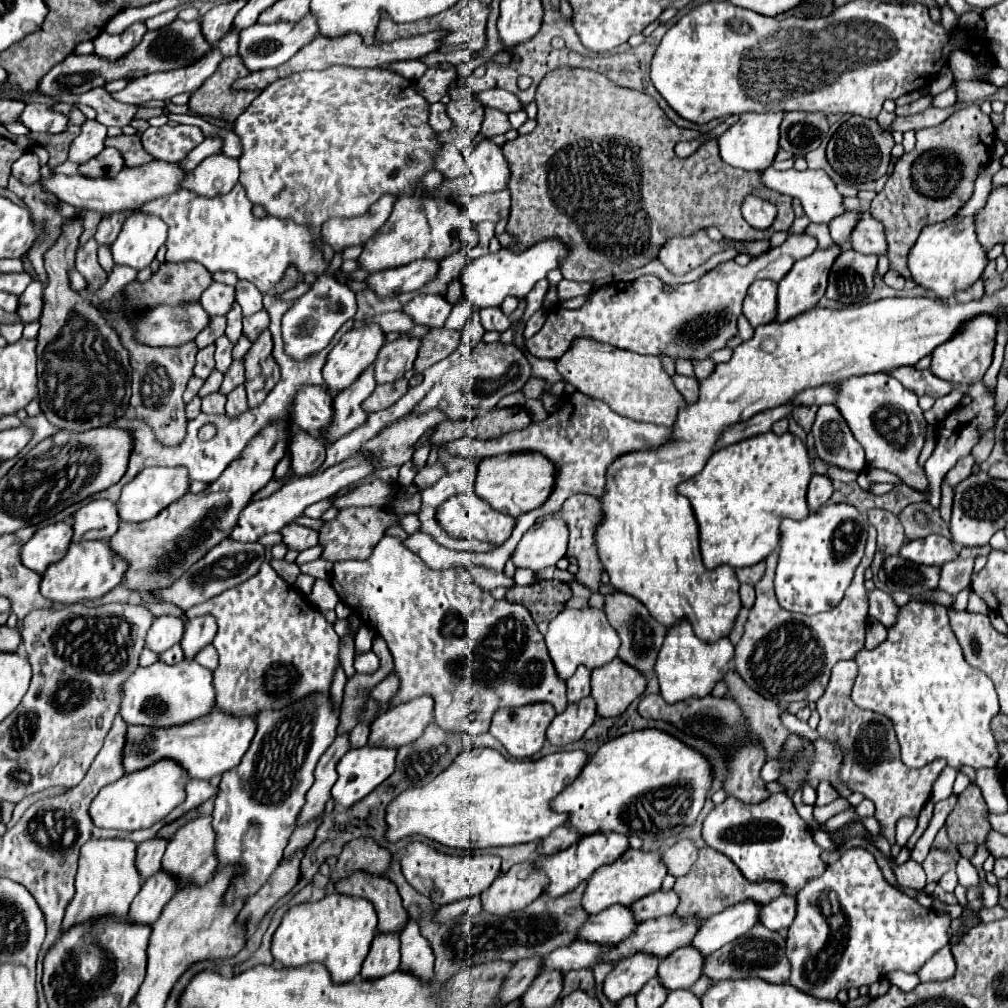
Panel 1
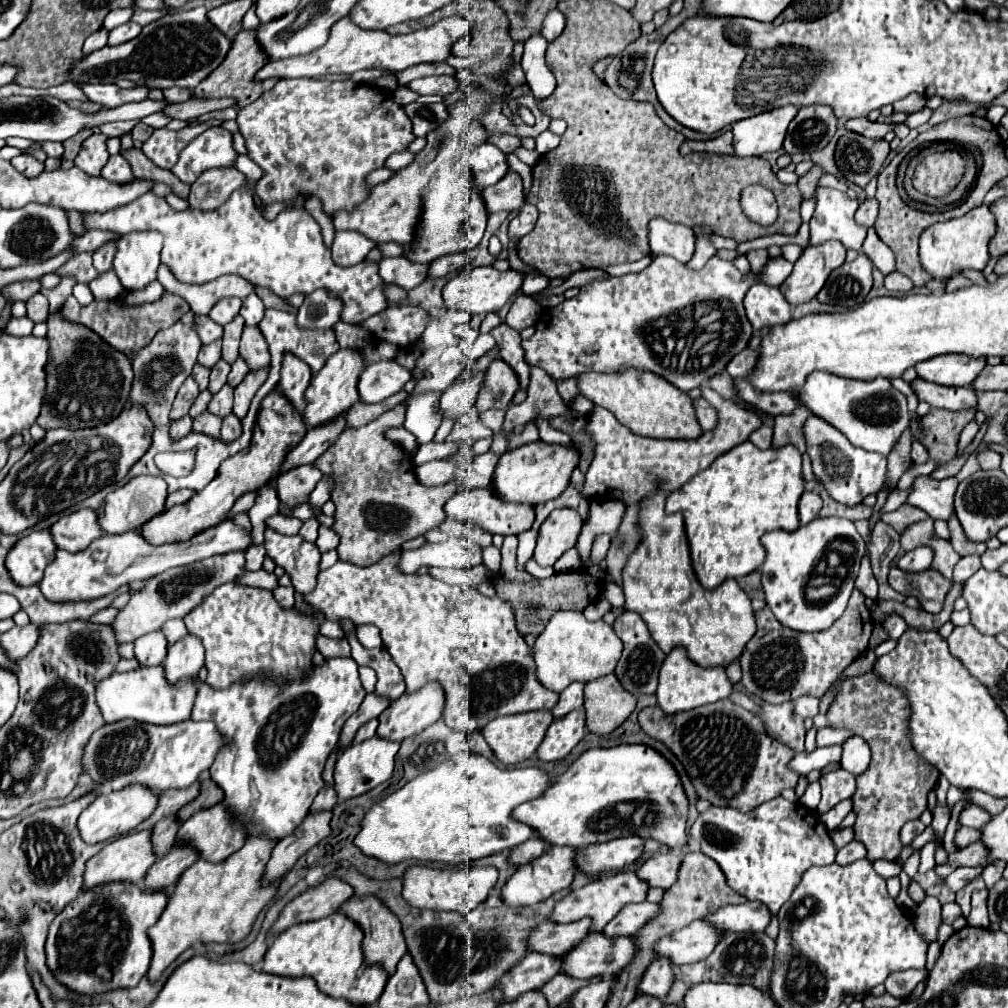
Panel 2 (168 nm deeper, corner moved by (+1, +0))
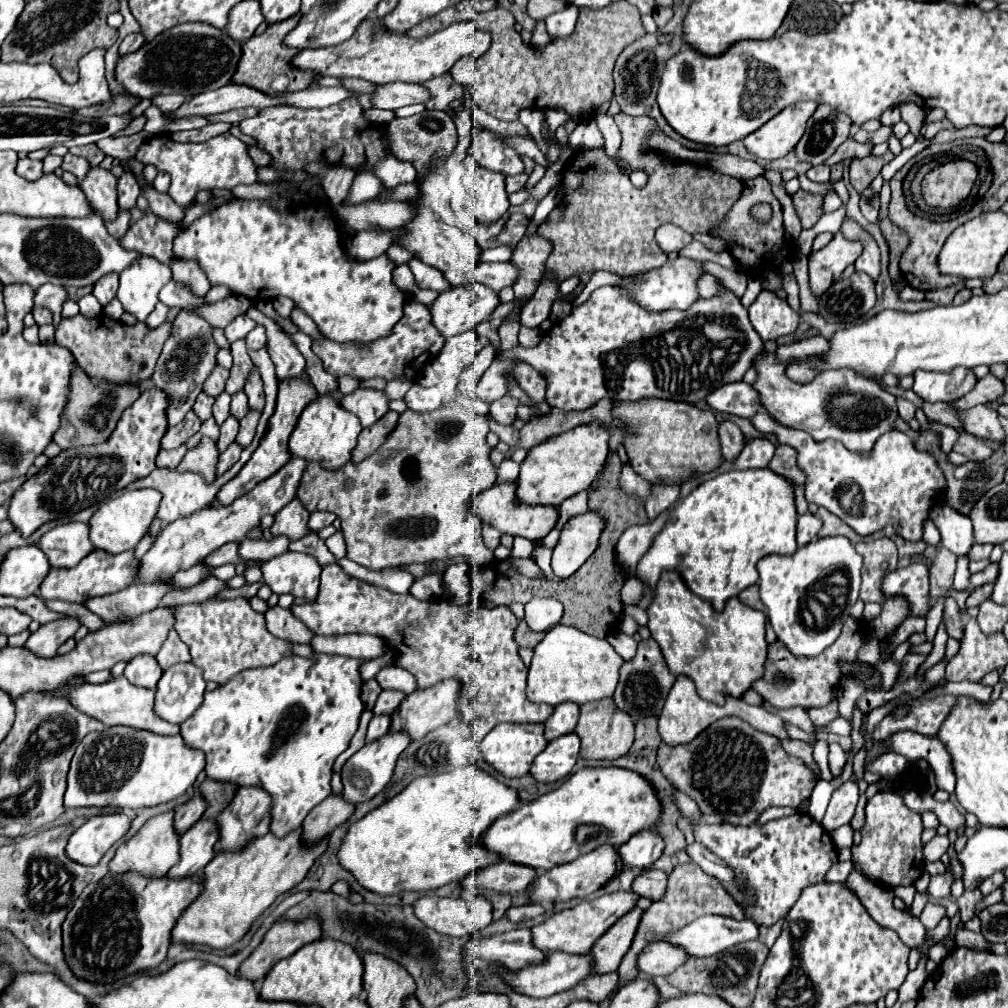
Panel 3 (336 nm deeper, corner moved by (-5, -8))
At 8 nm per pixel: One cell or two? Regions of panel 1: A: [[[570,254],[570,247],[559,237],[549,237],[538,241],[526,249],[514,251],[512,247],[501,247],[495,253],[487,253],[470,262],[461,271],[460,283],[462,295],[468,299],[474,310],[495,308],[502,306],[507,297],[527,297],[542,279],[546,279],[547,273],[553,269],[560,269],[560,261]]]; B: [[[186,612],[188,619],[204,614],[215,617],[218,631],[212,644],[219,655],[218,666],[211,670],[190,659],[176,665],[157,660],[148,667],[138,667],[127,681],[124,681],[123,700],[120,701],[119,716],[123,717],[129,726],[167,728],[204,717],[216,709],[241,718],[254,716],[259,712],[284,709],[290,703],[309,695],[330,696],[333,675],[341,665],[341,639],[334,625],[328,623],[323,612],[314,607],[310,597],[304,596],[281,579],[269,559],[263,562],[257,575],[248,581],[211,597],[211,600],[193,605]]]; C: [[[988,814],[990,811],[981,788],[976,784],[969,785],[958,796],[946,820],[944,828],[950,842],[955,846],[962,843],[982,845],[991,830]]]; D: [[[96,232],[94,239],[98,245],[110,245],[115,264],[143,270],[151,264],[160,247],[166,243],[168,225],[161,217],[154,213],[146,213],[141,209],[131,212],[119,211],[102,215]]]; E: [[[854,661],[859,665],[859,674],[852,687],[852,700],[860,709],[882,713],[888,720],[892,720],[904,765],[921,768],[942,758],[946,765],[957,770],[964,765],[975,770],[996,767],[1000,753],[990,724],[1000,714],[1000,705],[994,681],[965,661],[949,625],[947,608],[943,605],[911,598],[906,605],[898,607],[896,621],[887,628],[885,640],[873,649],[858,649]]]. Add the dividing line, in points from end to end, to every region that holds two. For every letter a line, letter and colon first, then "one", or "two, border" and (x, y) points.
A: one
B: two, border (212, 670), (211, 677), (215, 689), (215, 706), (217, 708)
C: one
D: two, border (128, 212), (117, 236), (110, 246)
E: one

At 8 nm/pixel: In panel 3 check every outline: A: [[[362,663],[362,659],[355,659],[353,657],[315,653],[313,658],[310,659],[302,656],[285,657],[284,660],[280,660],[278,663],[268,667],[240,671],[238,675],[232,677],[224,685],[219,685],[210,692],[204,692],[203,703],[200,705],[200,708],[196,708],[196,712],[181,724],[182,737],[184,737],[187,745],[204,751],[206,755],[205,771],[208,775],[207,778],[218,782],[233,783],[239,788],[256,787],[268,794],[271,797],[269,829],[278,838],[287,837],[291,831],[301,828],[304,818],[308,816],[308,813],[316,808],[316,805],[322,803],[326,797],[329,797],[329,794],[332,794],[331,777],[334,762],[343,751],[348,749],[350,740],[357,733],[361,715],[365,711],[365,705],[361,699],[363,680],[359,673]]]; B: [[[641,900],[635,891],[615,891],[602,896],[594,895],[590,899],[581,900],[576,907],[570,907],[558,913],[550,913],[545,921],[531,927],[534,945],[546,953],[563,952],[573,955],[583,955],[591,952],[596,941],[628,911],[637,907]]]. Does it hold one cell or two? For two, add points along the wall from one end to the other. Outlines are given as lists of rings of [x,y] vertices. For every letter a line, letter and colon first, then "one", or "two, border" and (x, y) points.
A: one
B: one

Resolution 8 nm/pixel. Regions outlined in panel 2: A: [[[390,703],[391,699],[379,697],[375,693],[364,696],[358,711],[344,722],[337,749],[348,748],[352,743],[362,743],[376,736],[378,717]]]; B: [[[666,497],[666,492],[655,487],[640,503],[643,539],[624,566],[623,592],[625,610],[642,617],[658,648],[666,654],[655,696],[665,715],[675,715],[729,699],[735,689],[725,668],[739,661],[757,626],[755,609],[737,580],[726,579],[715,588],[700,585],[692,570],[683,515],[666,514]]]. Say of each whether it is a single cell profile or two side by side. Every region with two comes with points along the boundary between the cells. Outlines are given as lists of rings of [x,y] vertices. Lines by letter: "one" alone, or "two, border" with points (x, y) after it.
A: two, border (377, 718), (367, 720), (356, 731), (353, 736), (353, 742)
B: two, border (666, 654), (679, 646), (698, 665), (703, 667), (722, 666), (724, 668)

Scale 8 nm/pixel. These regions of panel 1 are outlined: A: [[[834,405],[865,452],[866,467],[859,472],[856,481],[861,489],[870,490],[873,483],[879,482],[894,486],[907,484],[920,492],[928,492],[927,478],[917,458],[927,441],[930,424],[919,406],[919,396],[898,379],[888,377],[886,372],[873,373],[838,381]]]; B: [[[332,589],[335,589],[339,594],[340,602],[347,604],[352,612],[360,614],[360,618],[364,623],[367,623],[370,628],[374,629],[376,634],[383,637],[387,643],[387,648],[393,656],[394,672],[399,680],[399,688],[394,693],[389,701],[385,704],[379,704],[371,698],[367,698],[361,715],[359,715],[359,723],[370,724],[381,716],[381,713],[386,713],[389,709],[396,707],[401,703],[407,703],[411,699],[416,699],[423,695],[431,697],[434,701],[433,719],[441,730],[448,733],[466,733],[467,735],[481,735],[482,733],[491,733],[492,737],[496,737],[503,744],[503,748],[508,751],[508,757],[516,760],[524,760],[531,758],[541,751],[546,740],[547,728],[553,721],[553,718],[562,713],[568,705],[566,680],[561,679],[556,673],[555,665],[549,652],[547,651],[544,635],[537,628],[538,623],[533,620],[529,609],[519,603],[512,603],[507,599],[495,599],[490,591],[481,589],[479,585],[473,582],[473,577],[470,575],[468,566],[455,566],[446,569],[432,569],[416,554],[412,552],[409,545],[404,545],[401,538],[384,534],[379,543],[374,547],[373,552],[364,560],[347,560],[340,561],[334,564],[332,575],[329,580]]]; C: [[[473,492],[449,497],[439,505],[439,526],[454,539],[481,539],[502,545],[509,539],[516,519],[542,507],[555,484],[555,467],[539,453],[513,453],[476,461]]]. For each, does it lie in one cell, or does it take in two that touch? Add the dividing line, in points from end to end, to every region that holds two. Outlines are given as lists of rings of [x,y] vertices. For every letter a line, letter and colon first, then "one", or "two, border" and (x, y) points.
A: two, border (866, 466), (893, 472), (904, 483)
B: two, border (557, 713), (546, 701), (501, 707), (492, 715), (489, 729)
C: two, border (473, 492), (492, 508), (504, 512), (515, 520)

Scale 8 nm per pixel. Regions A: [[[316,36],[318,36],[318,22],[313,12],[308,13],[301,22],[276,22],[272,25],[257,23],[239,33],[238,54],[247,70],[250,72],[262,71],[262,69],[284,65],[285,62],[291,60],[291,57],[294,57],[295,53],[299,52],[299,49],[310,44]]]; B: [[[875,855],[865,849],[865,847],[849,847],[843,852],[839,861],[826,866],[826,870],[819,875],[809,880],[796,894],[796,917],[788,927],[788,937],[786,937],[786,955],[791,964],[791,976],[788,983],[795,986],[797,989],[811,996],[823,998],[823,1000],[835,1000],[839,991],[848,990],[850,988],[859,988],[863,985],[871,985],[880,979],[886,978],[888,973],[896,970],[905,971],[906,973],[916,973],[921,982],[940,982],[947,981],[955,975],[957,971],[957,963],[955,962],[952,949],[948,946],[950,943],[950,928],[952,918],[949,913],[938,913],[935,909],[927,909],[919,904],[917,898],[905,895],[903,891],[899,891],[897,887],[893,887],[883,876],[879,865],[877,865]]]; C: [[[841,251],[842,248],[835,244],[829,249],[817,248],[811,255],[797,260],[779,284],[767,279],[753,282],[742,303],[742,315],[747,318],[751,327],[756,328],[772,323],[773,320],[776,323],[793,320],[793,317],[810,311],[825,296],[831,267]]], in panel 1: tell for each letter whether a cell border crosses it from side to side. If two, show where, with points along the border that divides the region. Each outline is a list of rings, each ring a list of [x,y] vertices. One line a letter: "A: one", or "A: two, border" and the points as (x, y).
A: one
B: two, border (947, 946), (944, 946), (929, 958), (917, 972)
C: two, border (778, 284), (776, 302), (775, 319)

